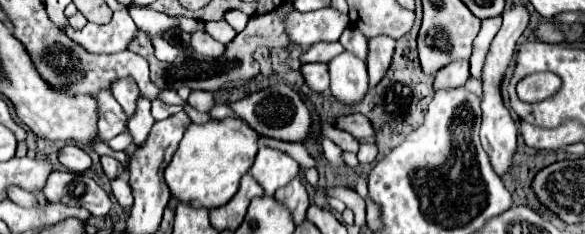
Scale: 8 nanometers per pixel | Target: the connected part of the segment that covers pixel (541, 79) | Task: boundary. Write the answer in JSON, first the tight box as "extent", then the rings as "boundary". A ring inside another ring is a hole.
{"extent":[516,73,562,103],"boundary":[[[532,73],[518,83],[516,91],[522,101],[538,103],[542,99],[548,99],[552,93],[556,93],[560,85],[562,81],[556,79],[554,73]]]}

